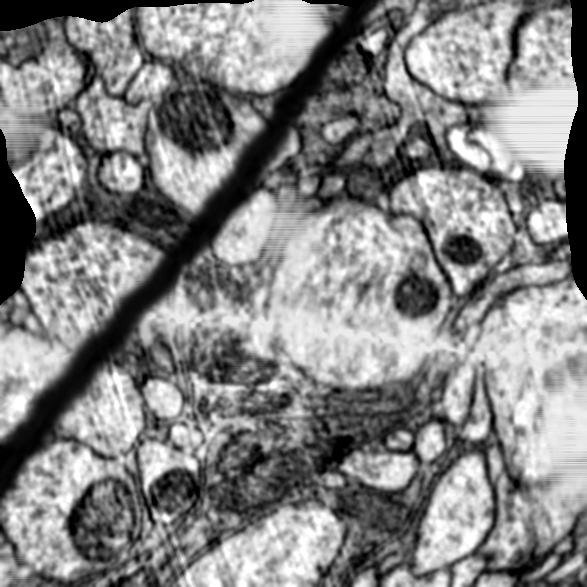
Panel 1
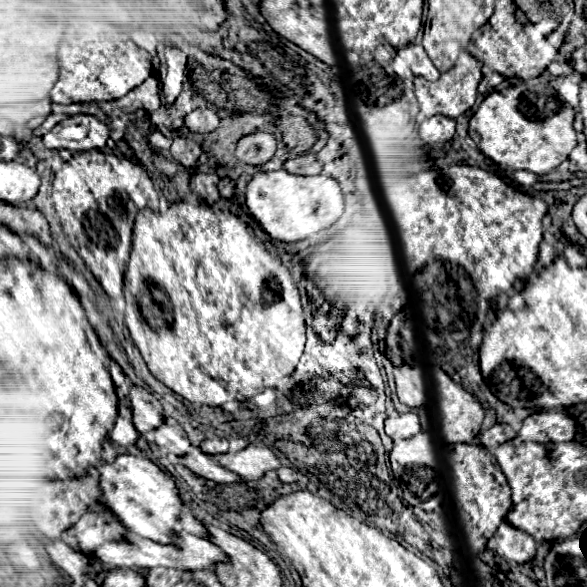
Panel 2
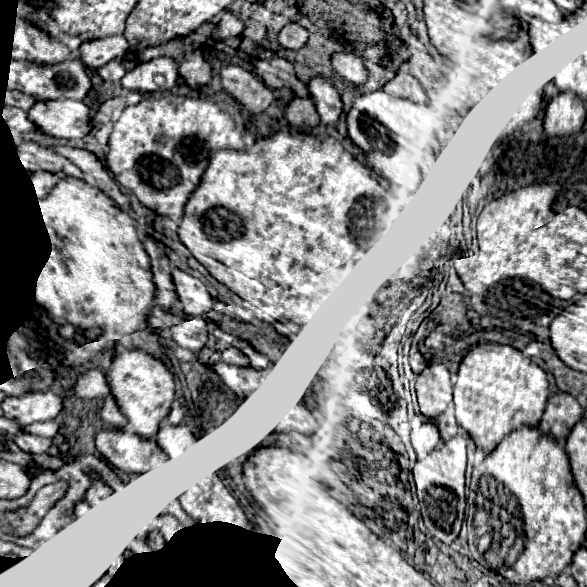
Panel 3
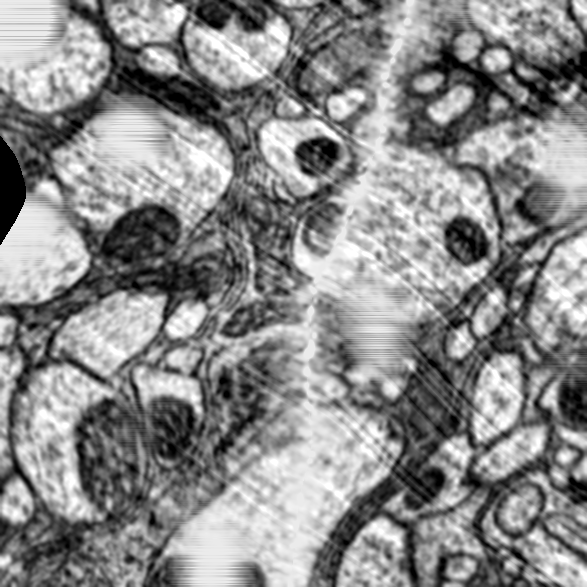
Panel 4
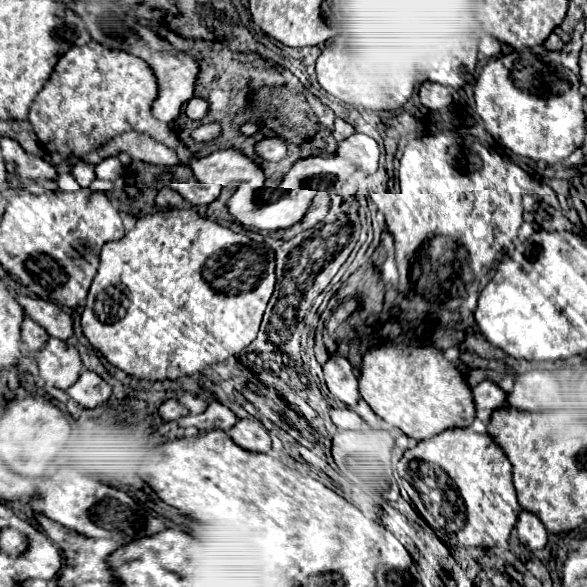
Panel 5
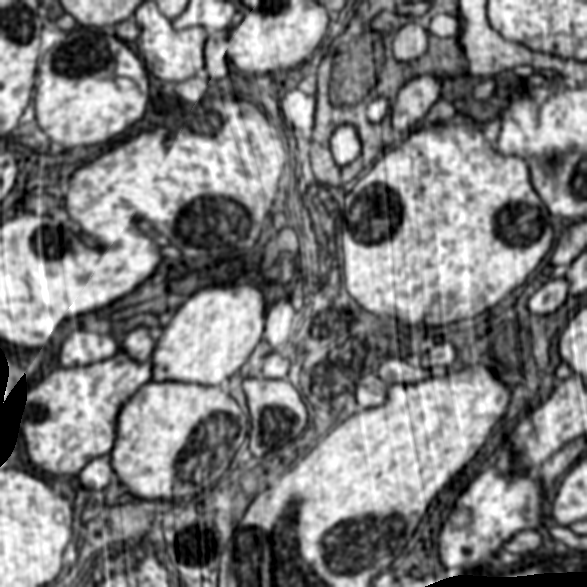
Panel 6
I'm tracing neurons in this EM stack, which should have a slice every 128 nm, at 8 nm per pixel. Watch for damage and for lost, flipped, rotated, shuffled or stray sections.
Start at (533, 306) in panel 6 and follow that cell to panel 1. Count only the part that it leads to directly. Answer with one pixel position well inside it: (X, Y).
(430, 442)

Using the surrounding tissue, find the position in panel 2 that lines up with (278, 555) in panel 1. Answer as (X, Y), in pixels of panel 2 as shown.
(347, 559)

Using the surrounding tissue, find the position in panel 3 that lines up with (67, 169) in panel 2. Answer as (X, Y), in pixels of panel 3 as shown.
(136, 114)

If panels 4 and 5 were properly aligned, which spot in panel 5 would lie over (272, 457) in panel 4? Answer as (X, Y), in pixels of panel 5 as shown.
(303, 483)

